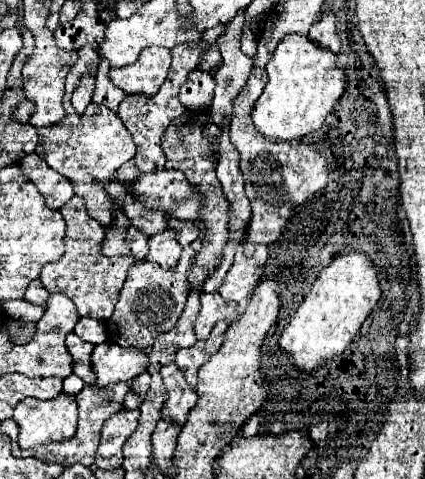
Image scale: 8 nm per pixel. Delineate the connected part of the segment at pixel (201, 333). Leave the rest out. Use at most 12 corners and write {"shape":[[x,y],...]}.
{"shape":[[219,292],[201,294],[195,320],[197,340],[205,340],[215,322],[239,320],[235,304]]}

